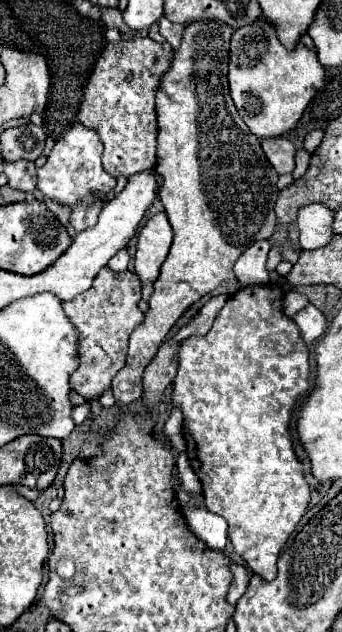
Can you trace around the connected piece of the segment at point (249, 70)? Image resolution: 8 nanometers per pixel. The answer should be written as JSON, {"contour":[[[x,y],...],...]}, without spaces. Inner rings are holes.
{"contour":[[[259,16],[255,22],[235,30],[231,36],[229,92],[239,110],[241,120],[249,126],[249,130],[257,138],[273,138],[291,130],[303,116],[303,110],[307,108],[315,92],[323,86],[323,78],[325,78],[325,70],[317,60],[317,52],[307,48],[303,42],[297,42],[293,50],[285,48],[277,38],[277,28],[265,16]]]}

